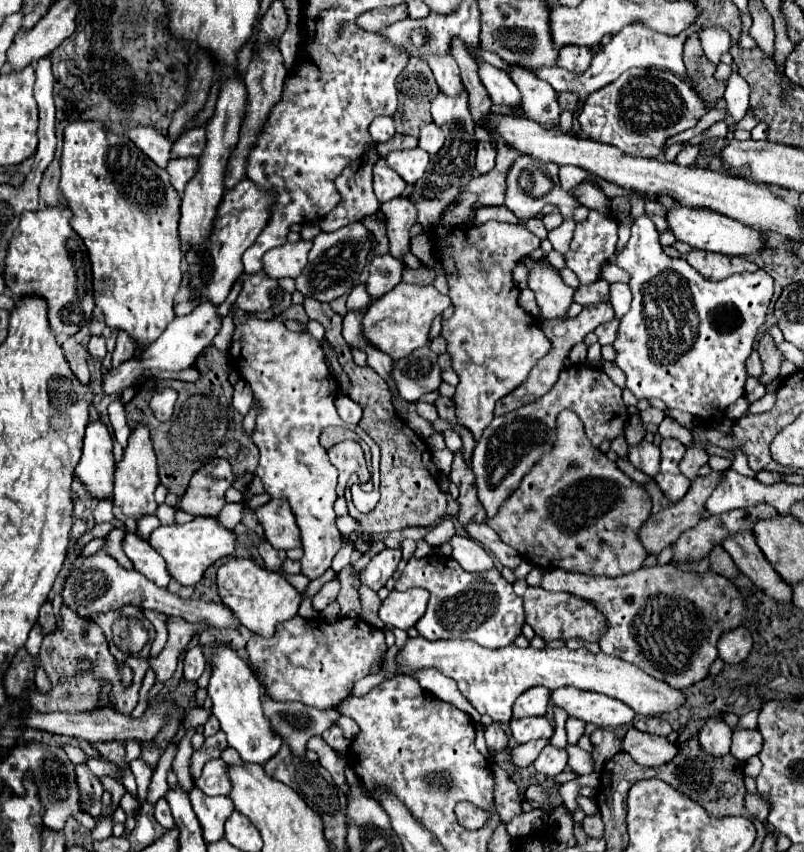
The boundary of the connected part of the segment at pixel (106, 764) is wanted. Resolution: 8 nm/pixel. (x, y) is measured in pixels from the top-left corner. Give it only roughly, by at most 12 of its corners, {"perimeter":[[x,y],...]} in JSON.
{"perimeter":[[87,757],[85,765],[97,775],[115,777],[119,771],[107,759]]}

